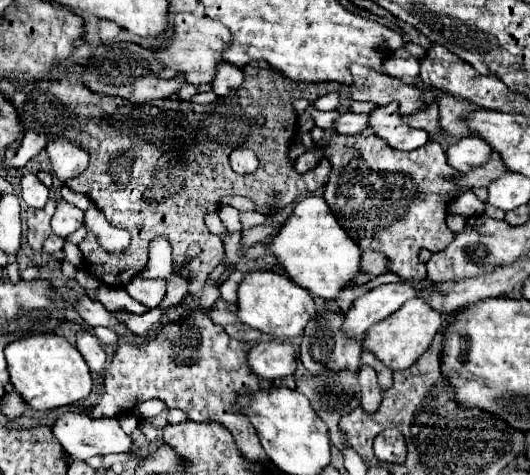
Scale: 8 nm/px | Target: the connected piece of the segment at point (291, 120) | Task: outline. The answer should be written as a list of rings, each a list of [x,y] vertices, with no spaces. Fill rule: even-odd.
[[[265,60],[249,62],[247,66],[243,66],[243,72],[245,72],[245,82],[237,92],[223,96],[207,106],[195,102],[181,102],[173,98],[133,104],[125,98],[93,94],[81,80],[81,76],[85,74],[83,66],[73,66],[67,74],[59,74],[53,76],[51,80],[41,82],[39,88],[41,122],[21,122],[23,132],[33,130],[37,134],[45,134],[49,140],[65,138],[81,146],[91,156],[89,166],[81,176],[69,180],[67,186],[73,188],[75,192],[87,194],[113,226],[125,228],[133,234],[131,246],[119,254],[105,254],[103,248],[97,244],[97,240],[83,240],[79,244],[85,260],[91,264],[85,268],[91,274],[95,274],[101,282],[115,288],[124,287],[130,282],[129,279],[146,267],[149,260],[149,240],[153,240],[157,234],[165,234],[173,248],[189,248],[193,242],[201,246],[199,256],[195,256],[191,262],[185,262],[185,256],[181,262],[177,262],[177,266],[181,266],[181,274],[189,278],[189,292],[199,294],[211,270],[217,264],[221,264],[225,258],[225,250],[219,242],[219,236],[211,234],[209,228],[205,226],[205,214],[217,212],[223,196],[239,194],[247,197],[254,202],[256,211],[268,215],[273,206],[273,198],[276,199],[276,207],[282,209],[298,196],[311,194],[317,188],[321,188],[321,166],[329,164],[327,160],[321,160],[313,170],[299,174],[295,170],[295,160],[287,156],[289,146],[295,142],[297,136],[297,112],[293,108],[293,100],[321,98],[321,84],[305,84],[285,78],[279,70],[271,70],[271,66]],[[259,114],[265,116],[263,124],[255,124],[255,118]],[[243,146],[249,146],[259,160],[256,171],[245,176],[235,174],[229,164],[229,154],[235,148],[243,148]]]

